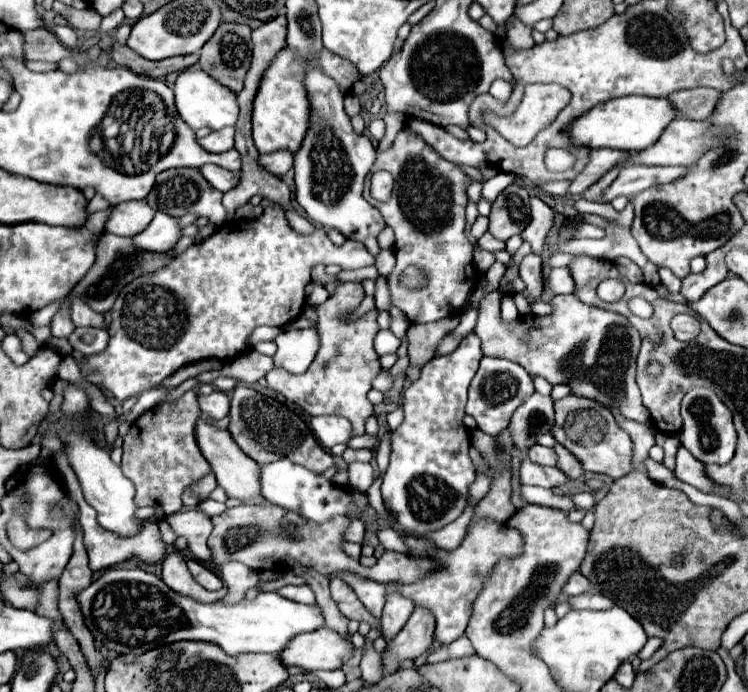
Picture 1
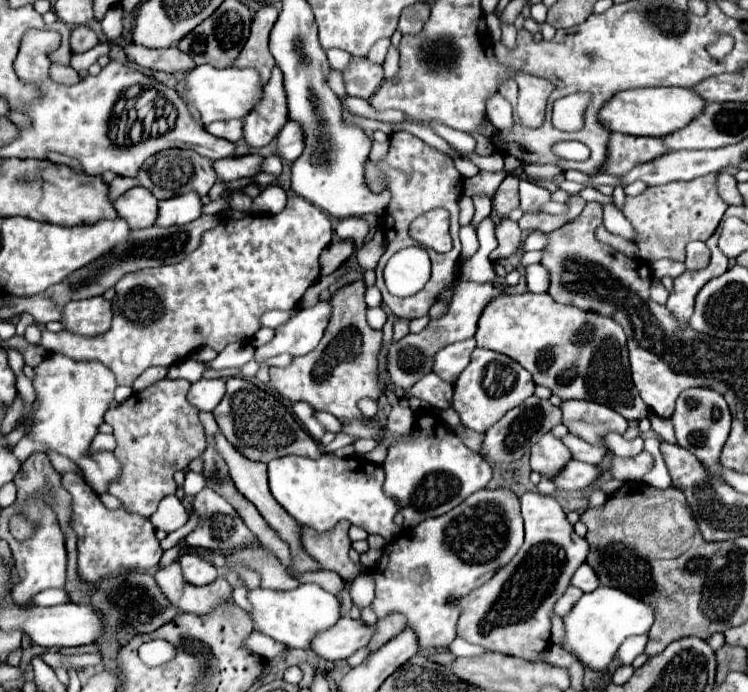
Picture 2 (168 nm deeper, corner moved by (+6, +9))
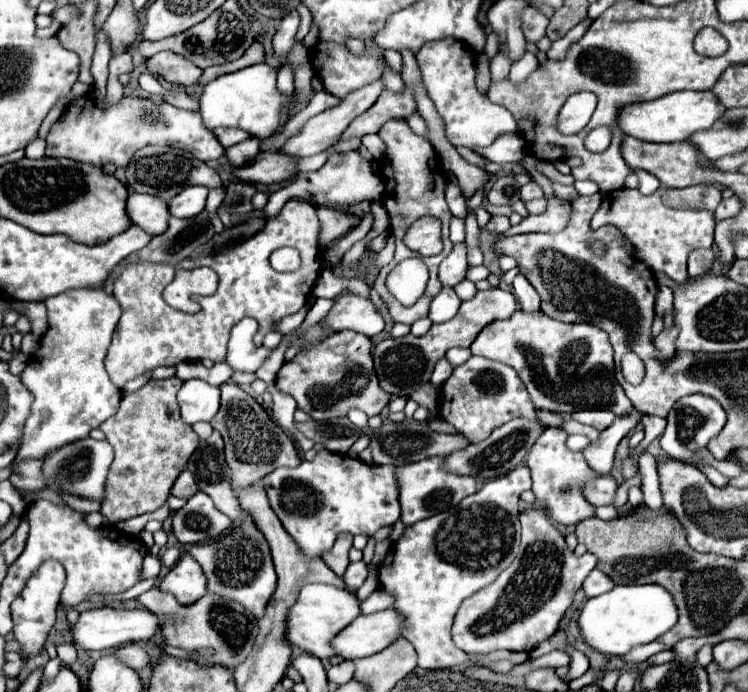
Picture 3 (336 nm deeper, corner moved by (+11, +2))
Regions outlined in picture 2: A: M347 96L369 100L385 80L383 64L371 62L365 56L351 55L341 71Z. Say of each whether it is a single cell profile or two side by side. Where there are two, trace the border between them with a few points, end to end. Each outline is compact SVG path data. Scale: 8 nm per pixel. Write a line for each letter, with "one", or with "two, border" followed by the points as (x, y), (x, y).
A: one

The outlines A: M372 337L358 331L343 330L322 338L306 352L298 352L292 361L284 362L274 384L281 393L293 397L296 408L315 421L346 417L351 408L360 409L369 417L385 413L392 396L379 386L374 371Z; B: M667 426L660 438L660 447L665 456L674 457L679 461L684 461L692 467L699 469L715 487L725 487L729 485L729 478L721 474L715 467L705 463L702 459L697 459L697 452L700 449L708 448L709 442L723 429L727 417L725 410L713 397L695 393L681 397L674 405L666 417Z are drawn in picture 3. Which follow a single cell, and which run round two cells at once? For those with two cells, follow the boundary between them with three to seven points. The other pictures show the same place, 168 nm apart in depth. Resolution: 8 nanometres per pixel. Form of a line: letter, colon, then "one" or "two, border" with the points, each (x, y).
A: one
B: one

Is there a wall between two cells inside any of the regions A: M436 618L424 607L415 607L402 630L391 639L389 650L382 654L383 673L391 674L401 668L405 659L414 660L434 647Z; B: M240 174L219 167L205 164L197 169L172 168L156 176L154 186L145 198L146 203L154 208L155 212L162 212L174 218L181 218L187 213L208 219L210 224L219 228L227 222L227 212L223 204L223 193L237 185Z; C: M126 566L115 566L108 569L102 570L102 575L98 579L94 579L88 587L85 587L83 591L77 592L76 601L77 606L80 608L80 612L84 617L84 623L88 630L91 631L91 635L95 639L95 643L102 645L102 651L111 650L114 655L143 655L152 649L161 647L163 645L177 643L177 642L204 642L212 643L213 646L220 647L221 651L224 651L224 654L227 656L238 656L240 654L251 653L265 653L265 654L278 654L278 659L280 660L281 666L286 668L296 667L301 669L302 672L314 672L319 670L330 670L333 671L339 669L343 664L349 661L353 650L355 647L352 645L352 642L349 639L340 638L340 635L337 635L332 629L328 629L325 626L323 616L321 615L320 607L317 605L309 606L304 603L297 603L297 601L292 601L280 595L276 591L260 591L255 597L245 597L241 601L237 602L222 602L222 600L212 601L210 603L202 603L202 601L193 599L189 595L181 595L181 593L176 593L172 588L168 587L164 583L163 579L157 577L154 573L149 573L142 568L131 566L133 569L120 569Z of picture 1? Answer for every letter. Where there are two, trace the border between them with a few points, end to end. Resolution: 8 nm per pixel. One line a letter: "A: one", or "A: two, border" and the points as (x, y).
A: one
B: two, border (197, 169), (214, 188), (222, 193)
C: two, border (324, 626), (322, 625), (313, 630), (294, 635), (277, 653)

